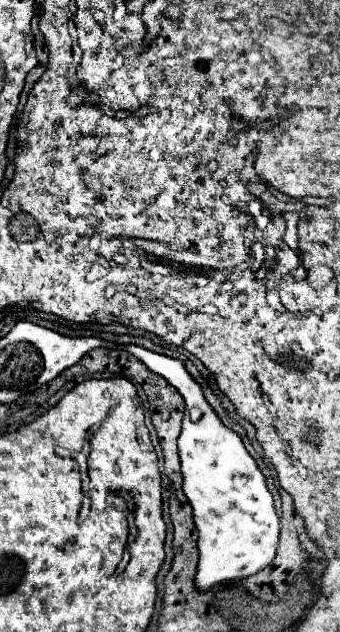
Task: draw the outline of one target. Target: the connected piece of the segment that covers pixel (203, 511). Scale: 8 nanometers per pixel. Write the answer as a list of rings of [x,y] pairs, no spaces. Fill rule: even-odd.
[[[129,344],[127,352],[131,352],[133,356],[137,356],[151,372],[163,376],[173,388],[177,388],[177,392],[183,396],[185,400],[185,422],[183,422],[183,430],[179,434],[179,460],[181,460],[181,474],[183,474],[183,492],[189,498],[189,504],[193,508],[193,520],[195,526],[199,530],[199,566],[197,566],[197,576],[195,576],[195,584],[199,590],[209,590],[215,584],[221,582],[231,582],[231,580],[239,580],[239,578],[247,578],[255,572],[259,572],[261,568],[265,568],[273,558],[275,558],[275,548],[279,542],[279,516],[275,512],[273,506],[273,496],[267,490],[265,484],[265,476],[259,470],[257,462],[253,460],[253,456],[245,450],[241,438],[237,432],[233,432],[231,428],[227,428],[217,412],[207,404],[201,386],[191,378],[191,374],[187,372],[185,364],[181,360],[169,358],[165,354],[157,354],[153,350]],[[193,408],[199,410],[199,418],[193,418]]]

